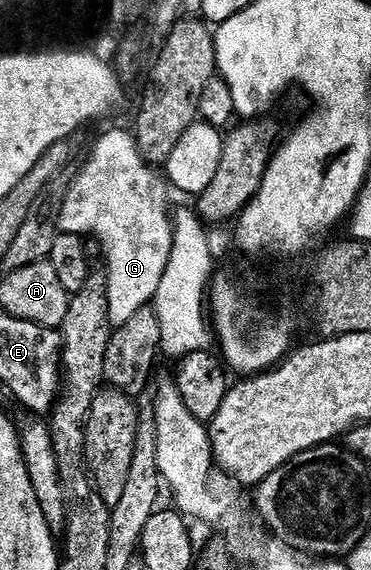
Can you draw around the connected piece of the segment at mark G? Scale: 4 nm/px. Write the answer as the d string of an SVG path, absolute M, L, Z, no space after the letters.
M109 131L106 133L105 136L102 137L101 140L98 141L97 148L95 148L93 151L93 160L91 160L90 163L87 164L86 167L82 169L81 173L77 177L77 180L75 180L74 183L70 185L69 192L66 193L65 200L63 200L61 203L61 227L60 227L60 230L62 232L72 233L75 235L80 235L82 237L90 237L89 235L94 235L94 237L97 238L99 242L101 242L101 247L103 250L105 250L105 259L107 262L109 262L109 263L105 262L107 264L107 270L108 270L108 274L109 274L109 288L107 289L107 301L110 302L110 309L115 309L115 313L117 313L117 307L119 307L119 315L127 315L127 317L135 317L135 313L139 313L139 309L143 309L144 307L150 306L150 304L152 304L154 302L154 300L156 300L157 290L159 289L160 282L163 279L164 271L168 267L168 261L169 261L169 258L171 257L171 253L172 253L175 227L173 227L172 221L169 220L169 191L171 192L171 187L170 187L170 184L167 182L166 176L164 174L162 174L162 172L160 175L160 173L157 171L160 171L160 170L158 170L158 168L156 166L154 166L154 164L149 163L148 160L145 159L145 156L141 154L141 151L138 147L137 140L136 140L136 138L134 138L134 136L132 134L130 134L130 132L128 135L128 133L125 131Z

